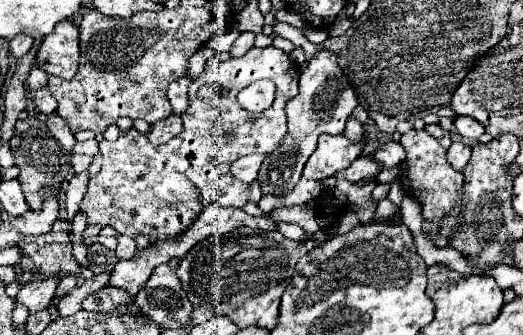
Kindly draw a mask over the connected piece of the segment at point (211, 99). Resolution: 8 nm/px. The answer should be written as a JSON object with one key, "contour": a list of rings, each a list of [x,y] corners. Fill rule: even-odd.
{"contour":[[[253,47],[247,55],[239,59],[227,59],[221,61],[213,57],[207,62],[204,71],[193,79],[189,87],[189,109],[181,115],[183,119],[183,131],[171,139],[165,145],[155,147],[149,143],[149,137],[129,129],[119,135],[117,141],[103,139],[99,143],[103,165],[101,171],[89,181],[89,189],[81,203],[81,213],[87,217],[87,225],[99,225],[99,227],[113,227],[117,233],[135,237],[145,235],[151,243],[163,241],[163,239],[177,239],[191,223],[197,219],[199,211],[205,205],[219,203],[223,207],[243,207],[249,201],[251,185],[243,181],[235,181],[231,175],[231,163],[237,161],[243,155],[251,153],[267,153],[275,151],[279,143],[283,143],[283,135],[287,135],[287,117],[285,117],[285,103],[291,101],[297,95],[297,79],[299,69],[291,61],[289,55],[285,55],[277,47]],[[257,79],[275,79],[275,101],[267,111],[251,113],[245,111],[237,103],[237,93],[251,85]]]}

